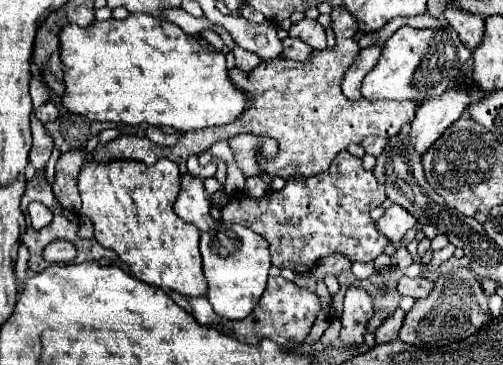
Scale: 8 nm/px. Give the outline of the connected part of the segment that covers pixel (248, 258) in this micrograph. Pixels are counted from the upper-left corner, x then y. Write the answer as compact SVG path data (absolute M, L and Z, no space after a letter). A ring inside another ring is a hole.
M220 223L218 229L200 235L200 253L202 253L204 277L208 281L206 297L214 307L214 311L230 321L248 317L266 289L270 253L264 237L258 237L244 225Z

